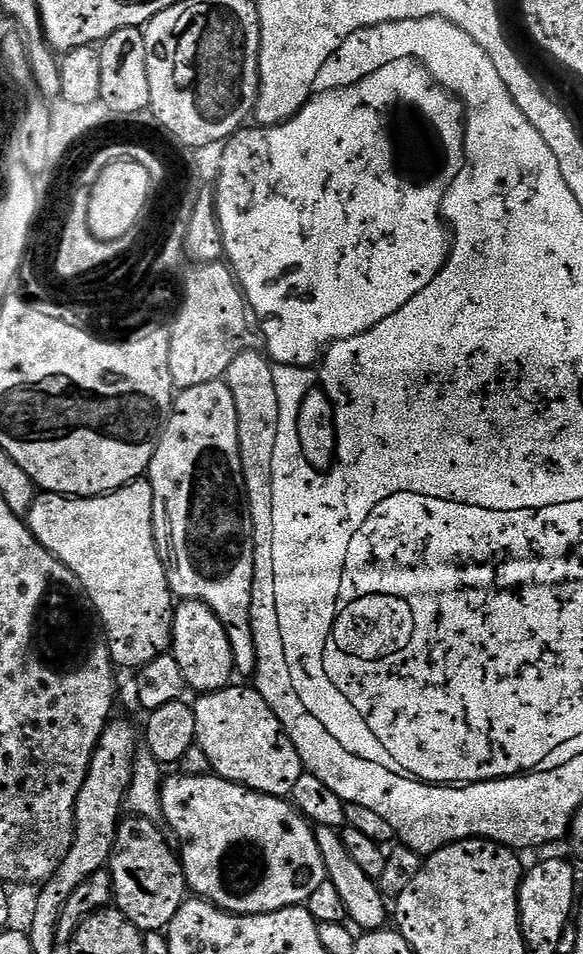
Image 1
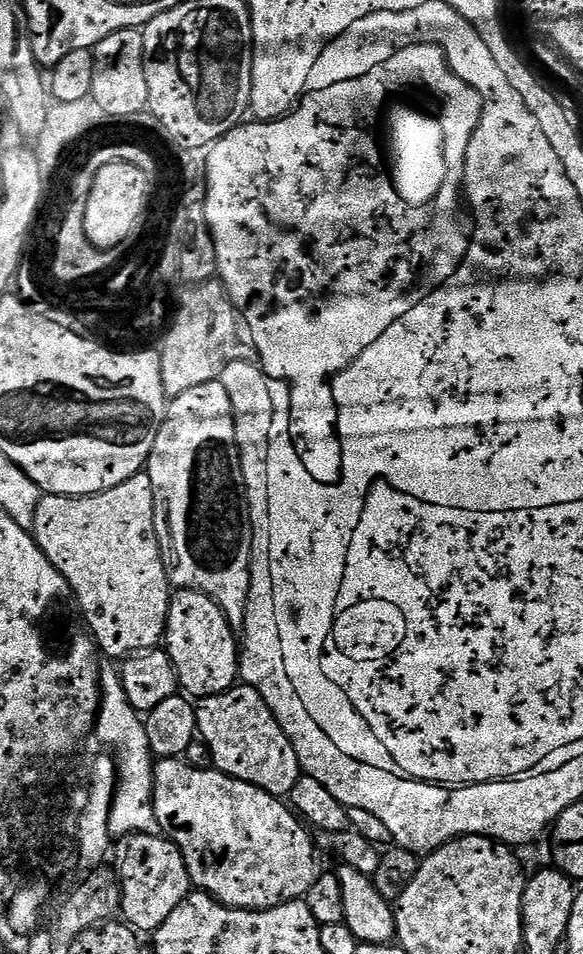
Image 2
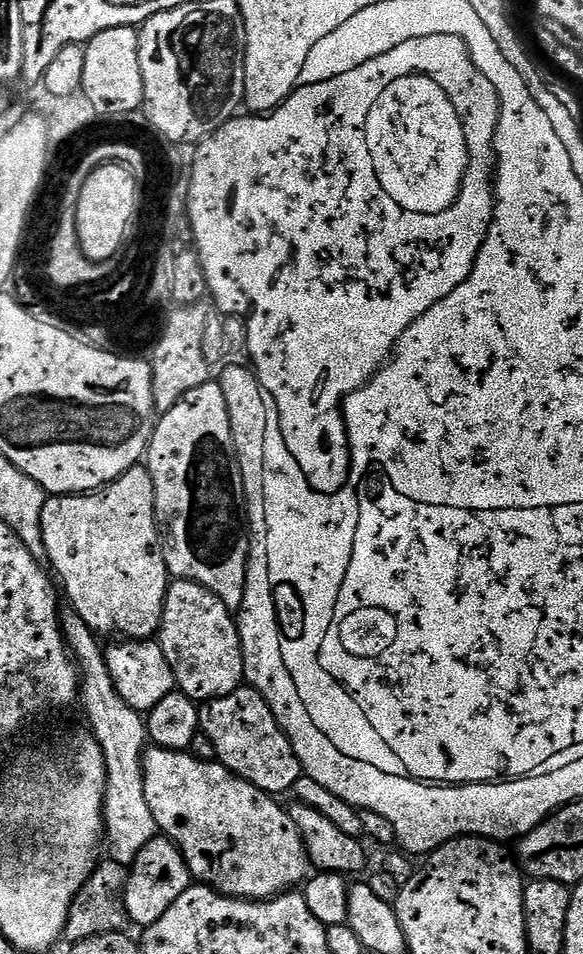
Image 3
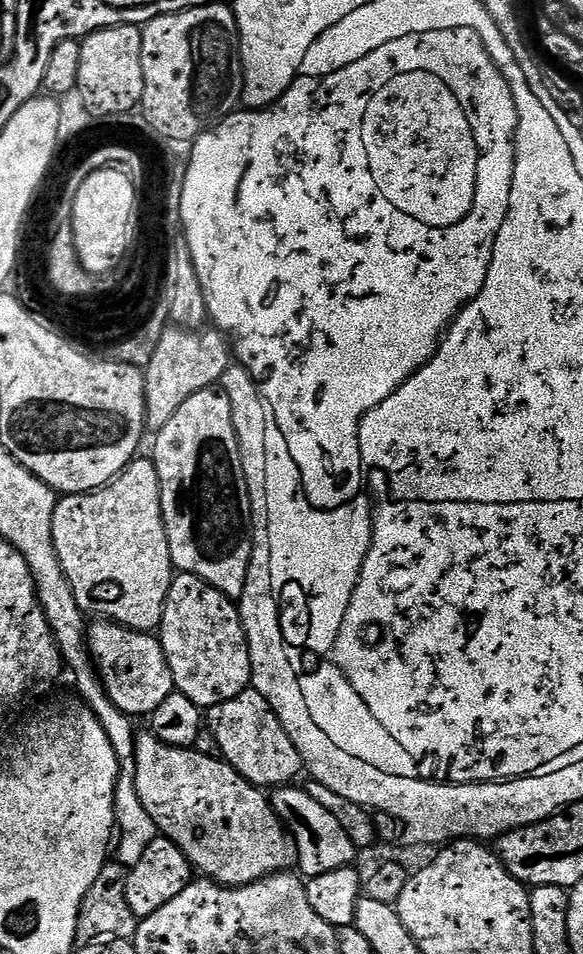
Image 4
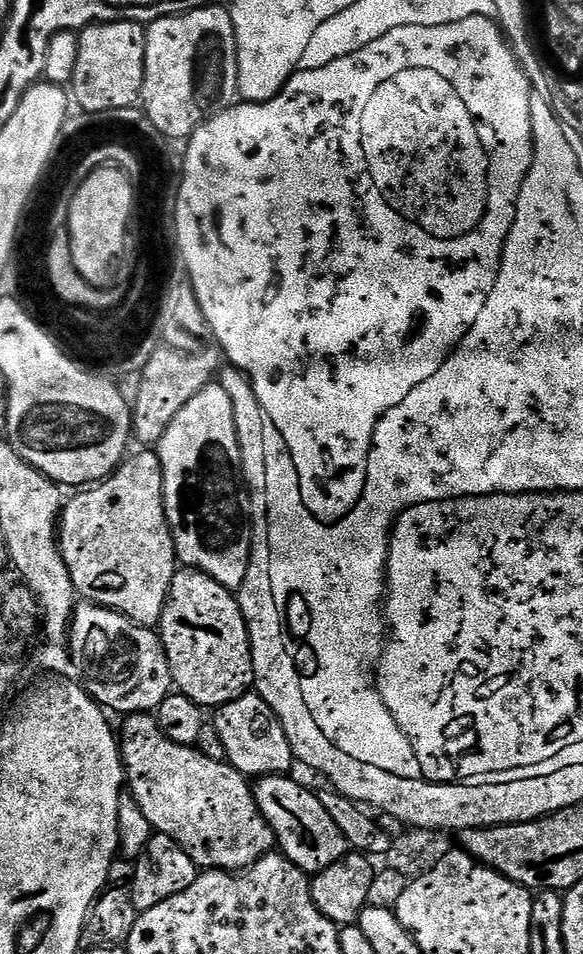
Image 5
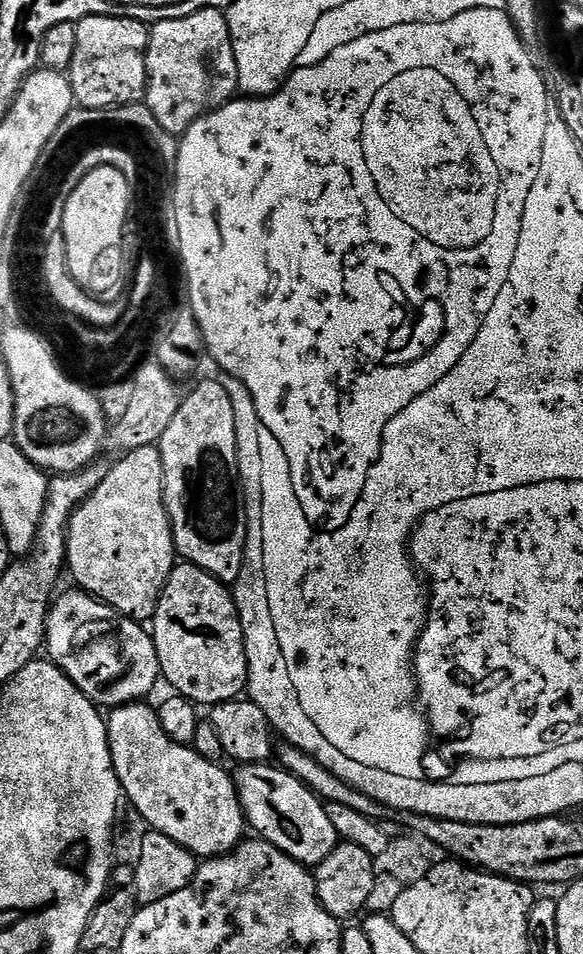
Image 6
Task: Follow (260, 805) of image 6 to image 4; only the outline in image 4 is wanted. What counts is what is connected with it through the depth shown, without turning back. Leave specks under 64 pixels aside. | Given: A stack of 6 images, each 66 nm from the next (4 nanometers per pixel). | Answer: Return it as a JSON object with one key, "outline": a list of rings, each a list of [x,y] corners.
{"outline":[[[281,786],[271,793],[270,799],[276,816],[284,823],[288,835],[296,844],[299,871],[305,877],[311,878],[318,874],[330,874],[330,870],[355,865],[358,849],[338,819],[334,818],[325,807],[320,806],[307,790],[296,787]]]}

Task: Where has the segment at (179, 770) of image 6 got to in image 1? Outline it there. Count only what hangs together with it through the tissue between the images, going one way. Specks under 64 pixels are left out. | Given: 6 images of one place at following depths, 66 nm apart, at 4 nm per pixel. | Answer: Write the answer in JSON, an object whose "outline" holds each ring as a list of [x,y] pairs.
{"outline":[[[176,774],[169,775],[164,781],[161,806],[164,824],[172,827],[171,835],[188,843],[178,848],[187,887],[191,891],[193,888],[199,899],[207,900],[233,916],[257,916],[307,905],[310,894],[328,879],[313,825],[287,799],[263,796],[261,792],[223,780],[215,774]]]}

